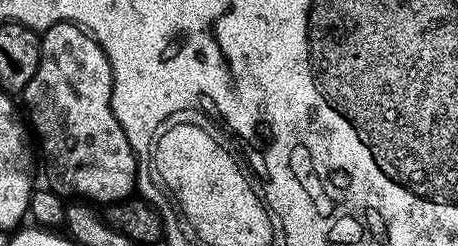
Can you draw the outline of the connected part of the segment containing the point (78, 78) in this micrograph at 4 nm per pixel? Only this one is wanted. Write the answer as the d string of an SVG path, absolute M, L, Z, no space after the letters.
M53 24L41 37L40 66L36 66L32 82L20 93L20 104L37 143L38 140L42 143L40 160L46 163L49 187L63 198L75 196L102 206L131 199L138 186L138 158L110 105L114 97L114 75L104 50L79 24Z

